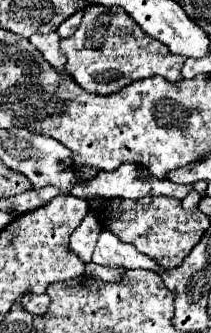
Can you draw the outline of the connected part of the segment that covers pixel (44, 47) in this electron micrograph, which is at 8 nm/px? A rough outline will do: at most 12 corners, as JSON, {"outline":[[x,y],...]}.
{"outline":[[35,32],[31,44],[43,58],[65,72],[59,50],[59,34]]}

